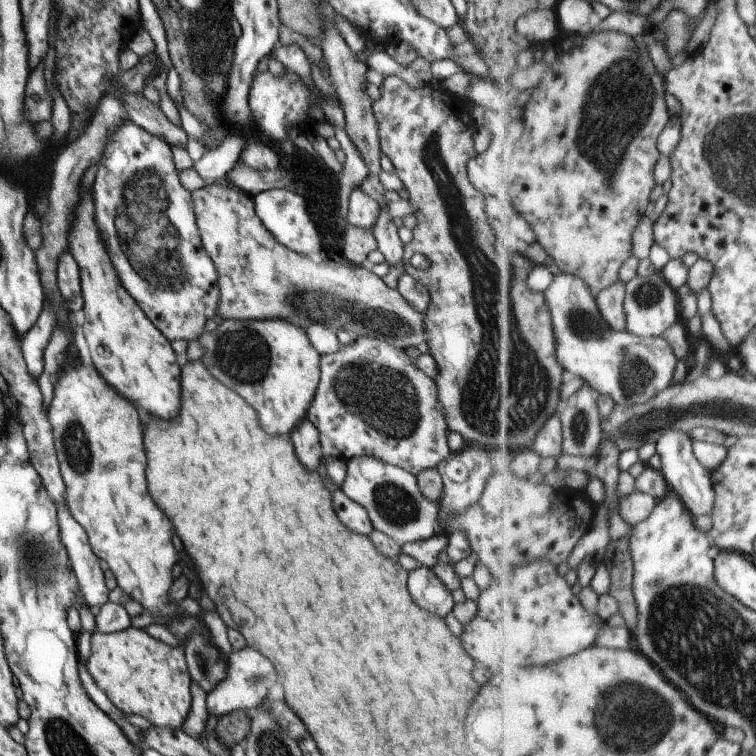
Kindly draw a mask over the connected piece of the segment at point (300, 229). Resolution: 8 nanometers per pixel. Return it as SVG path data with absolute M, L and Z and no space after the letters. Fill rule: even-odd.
M274 188L262 191L253 197L256 214L262 220L264 228L280 242L282 246L290 248L298 254L306 255L312 258L312 254L316 254L320 250L320 238L318 238L318 230L312 224L312 220L308 218L311 214L306 212L304 206L304 198L300 194L296 194L292 188L280 189Z

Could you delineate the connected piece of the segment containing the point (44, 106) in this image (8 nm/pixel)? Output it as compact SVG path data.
M40 62L28 78L26 110L28 110L26 116L32 122L42 122L52 118L52 98L48 94L48 86L44 80L44 62Z

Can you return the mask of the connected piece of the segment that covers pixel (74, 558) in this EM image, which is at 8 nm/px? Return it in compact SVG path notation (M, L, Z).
M67 501L57 505L58 526L62 544L66 546L74 576L80 584L80 595L93 609L99 610L108 600L109 588L105 584L105 567L92 548L86 530L70 512Z

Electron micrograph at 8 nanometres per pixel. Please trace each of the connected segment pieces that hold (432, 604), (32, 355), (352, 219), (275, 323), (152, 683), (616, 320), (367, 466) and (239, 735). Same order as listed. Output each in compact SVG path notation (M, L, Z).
M416 568L408 573L408 590L412 600L426 612L445 618L454 608L451 592L429 568Z
M45 296L38 320L21 340L21 350L26 362L26 368L28 368L32 378L38 378L43 373L44 349L56 326L54 308L50 306L50 302L46 300Z
M360 184L355 185L349 197L347 224L352 224L356 228L372 230L380 214L380 206L376 200L370 198L360 190Z
M220 320L216 330L203 332L198 338L198 344L204 348L204 356L201 360L208 372L222 382L224 386L238 392L258 414L260 426L270 436L289 436L307 418L310 402L314 398L314 392L318 386L321 370L321 356L318 350L312 346L308 338L307 330L284 320Z
M130 625L127 629L112 634L93 632L90 638L91 652L86 666L96 686L103 690L112 700L116 708L120 708L124 714L138 714L144 716L152 726L160 728L181 728L191 710L192 679L184 654L180 648L170 646L149 635L142 628Z
M620 280L618 284L610 288L606 288L600 297L597 297L600 310L604 314L604 318L612 324L614 331L626 331L629 323L628 314L626 312L628 282Z
M368 455L354 456L346 462L346 466L346 478L341 489L350 500L368 510L374 529L394 538L400 546L408 542L428 540L436 533L439 504L422 494L415 475Z
M242 709L228 712L219 717L215 730L218 740L226 742L226 748L232 749L251 734L249 712Z

